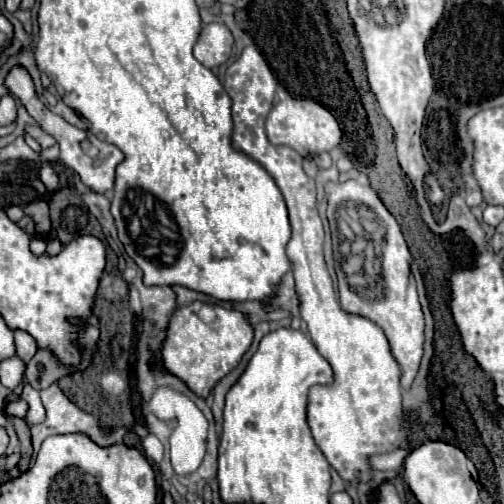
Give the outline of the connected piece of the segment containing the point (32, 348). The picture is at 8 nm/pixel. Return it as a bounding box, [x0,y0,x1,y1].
[15,330,37,364]

